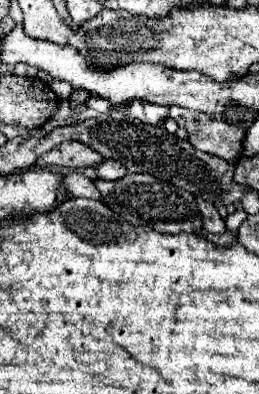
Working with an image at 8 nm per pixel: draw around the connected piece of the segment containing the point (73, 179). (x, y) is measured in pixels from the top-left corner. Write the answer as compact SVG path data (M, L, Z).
M72 173L64 176L64 185L71 198L85 197L97 201L103 201L100 192L95 188L93 182L83 174Z

